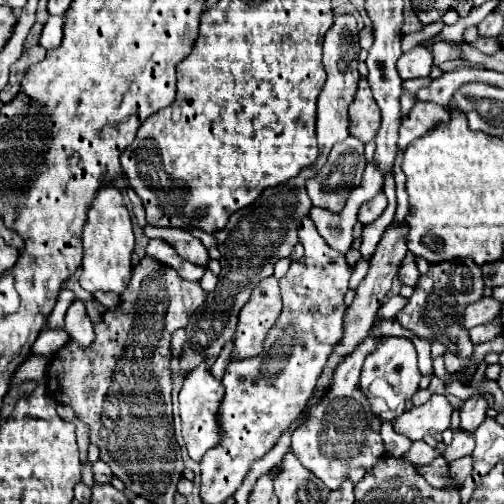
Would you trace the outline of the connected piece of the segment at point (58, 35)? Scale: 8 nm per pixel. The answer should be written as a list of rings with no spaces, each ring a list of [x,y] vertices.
[[[49,16],[43,32],[41,32],[41,38],[39,38],[39,44],[47,50],[51,48],[57,48],[61,44],[61,38],[63,38],[63,16]]]

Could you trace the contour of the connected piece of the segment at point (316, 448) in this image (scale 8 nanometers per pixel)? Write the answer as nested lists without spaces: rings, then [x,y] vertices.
[[[369,334],[355,352],[347,354],[333,372],[333,384],[323,394],[319,404],[313,404],[305,418],[299,420],[299,426],[291,434],[291,448],[299,462],[315,472],[327,488],[341,488],[343,480],[351,480],[353,484],[361,482],[365,474],[377,464],[377,460],[385,458],[385,444],[381,440],[381,424],[379,416],[375,416],[367,404],[367,396],[363,396],[359,388],[359,372],[365,356],[369,356],[383,336]]]

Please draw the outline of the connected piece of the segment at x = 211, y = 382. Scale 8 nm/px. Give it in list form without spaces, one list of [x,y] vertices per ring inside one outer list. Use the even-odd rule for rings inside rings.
[[[207,362],[199,364],[191,374],[187,374],[183,388],[179,392],[179,414],[183,420],[183,440],[187,452],[193,460],[201,460],[207,450],[211,450],[219,442],[219,420],[215,420],[215,408],[219,408],[219,400],[223,400],[223,384],[211,374]]]

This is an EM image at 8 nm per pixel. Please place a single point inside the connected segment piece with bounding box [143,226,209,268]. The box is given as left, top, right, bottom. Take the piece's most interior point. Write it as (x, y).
(188, 246)

